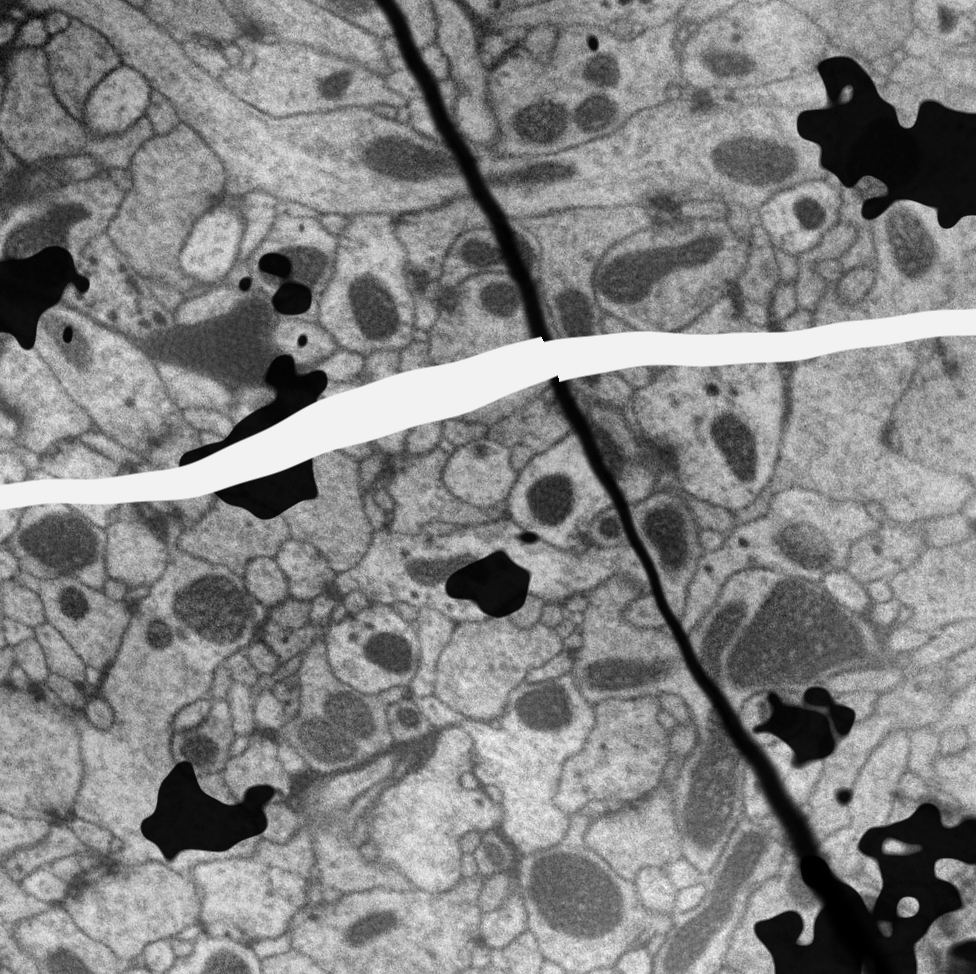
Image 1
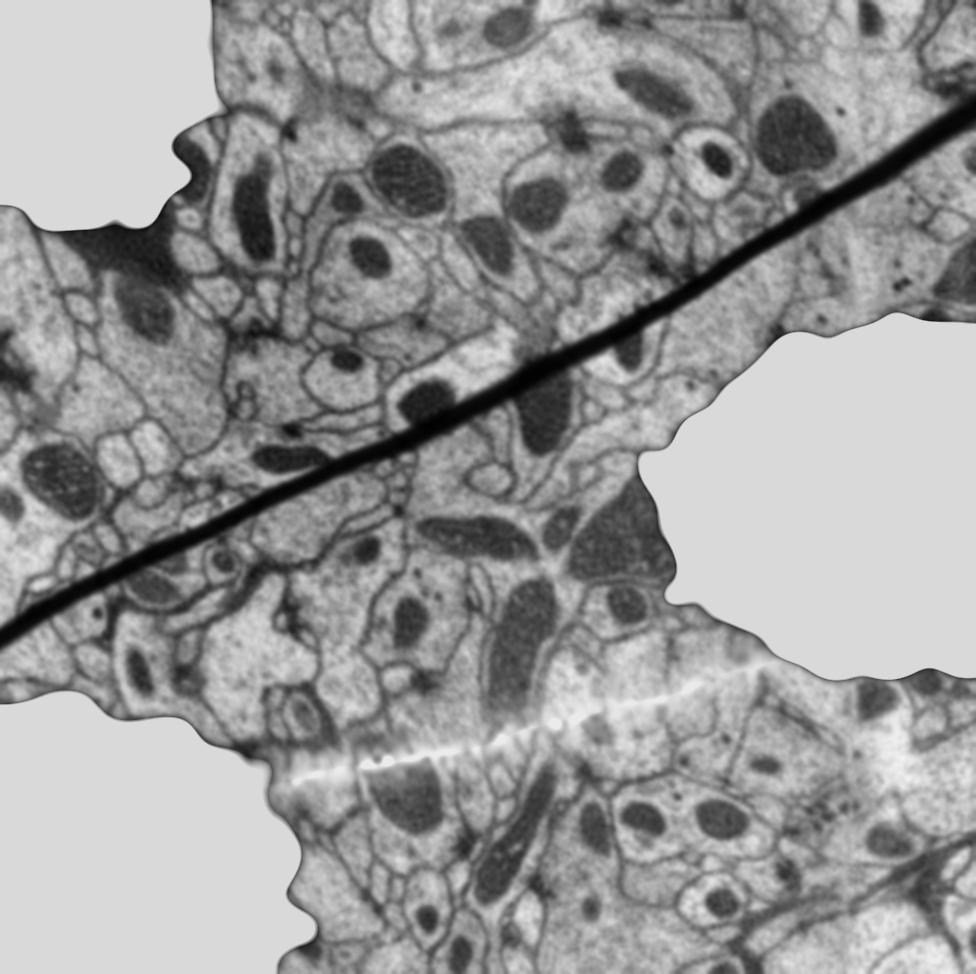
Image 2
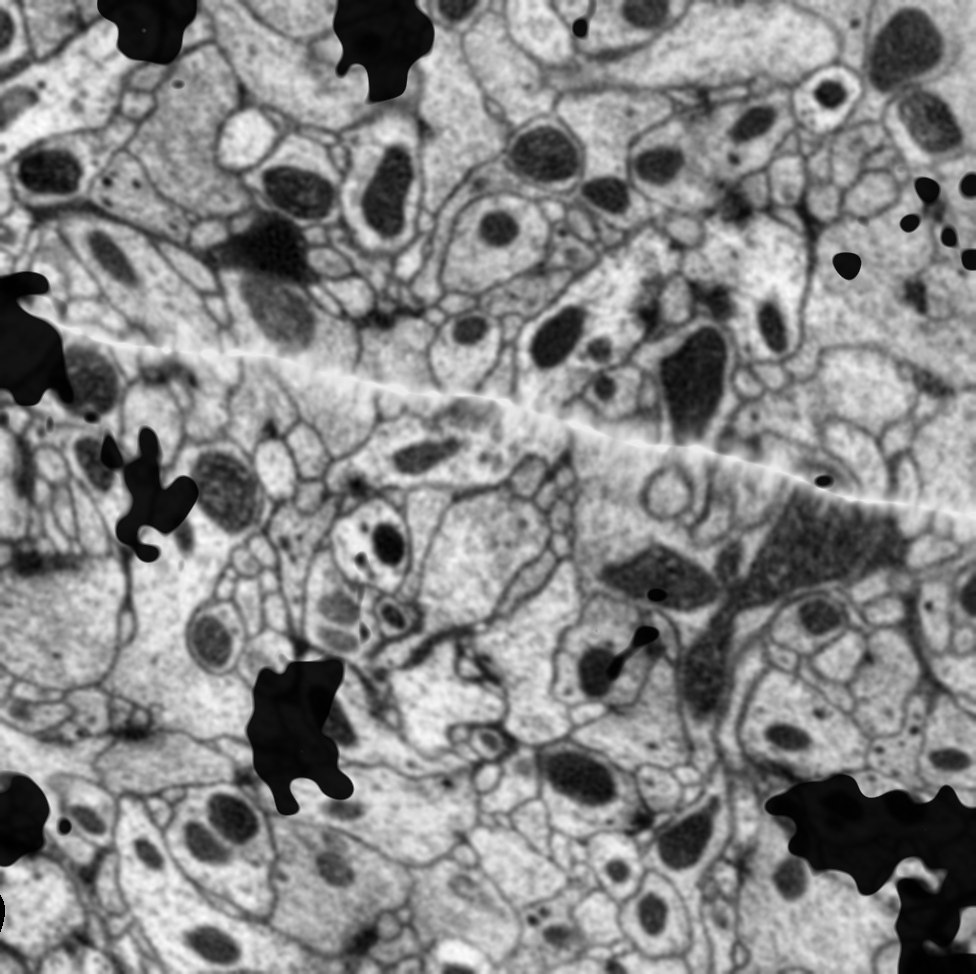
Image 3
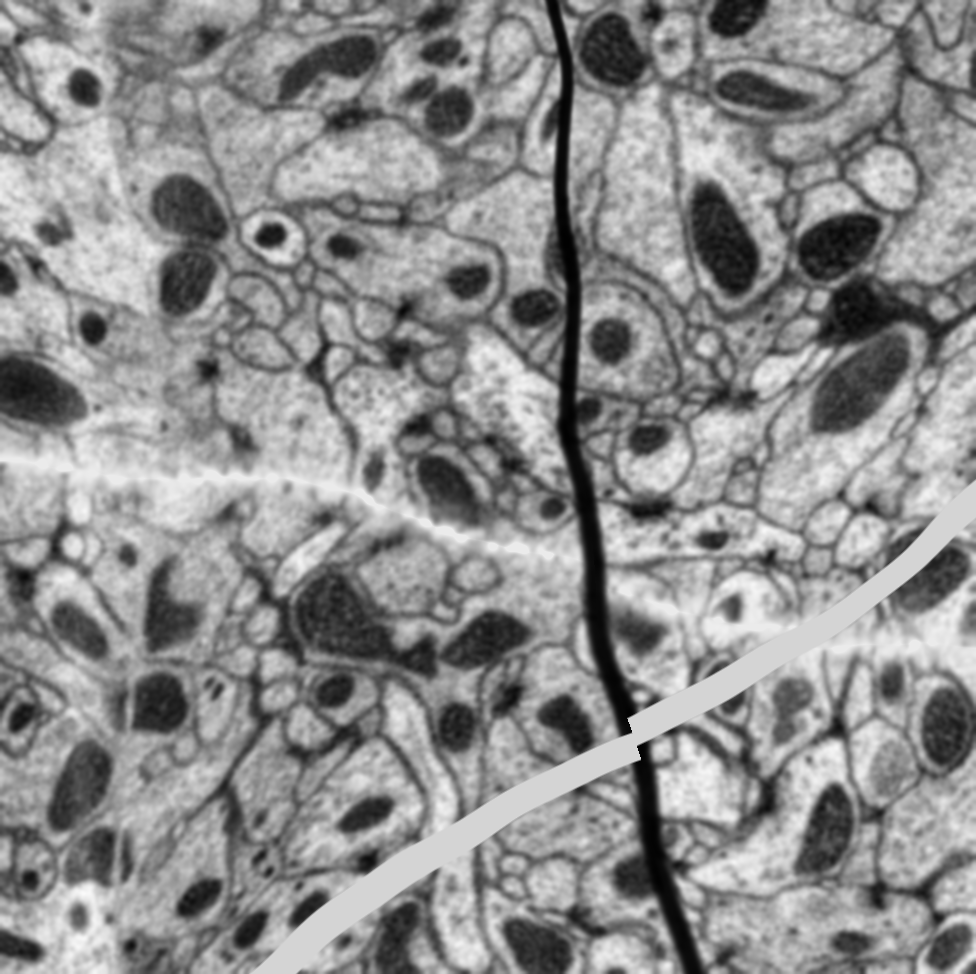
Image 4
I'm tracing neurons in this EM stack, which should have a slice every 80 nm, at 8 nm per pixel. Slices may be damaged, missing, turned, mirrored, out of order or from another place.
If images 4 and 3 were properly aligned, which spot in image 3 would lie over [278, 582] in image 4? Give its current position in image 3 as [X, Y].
[872, 466]

